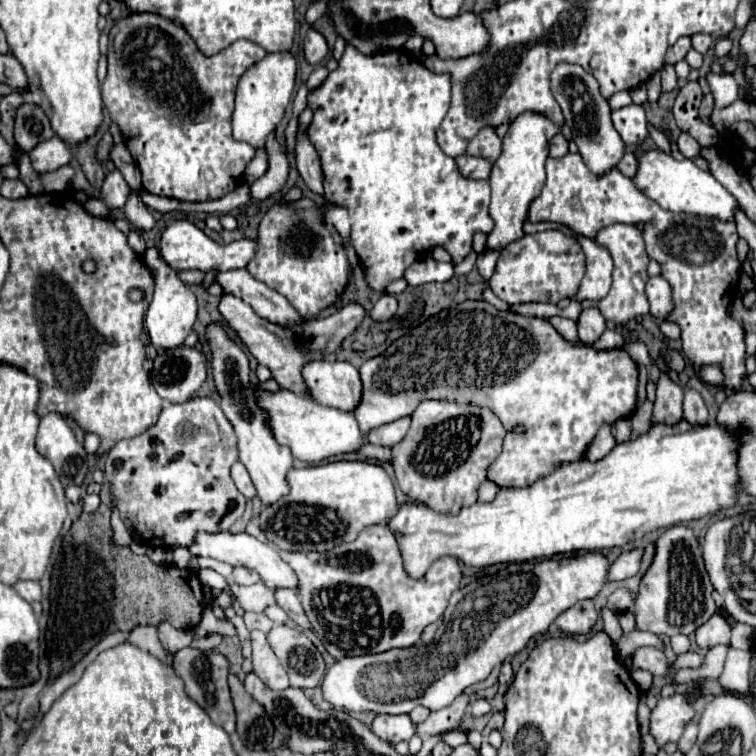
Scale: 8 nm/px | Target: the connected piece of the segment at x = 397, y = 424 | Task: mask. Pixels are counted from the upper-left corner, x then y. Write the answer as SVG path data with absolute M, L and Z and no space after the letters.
M405 416L405 418L399 418L395 422L389 422L389 424L383 424L379 428L373 428L367 432L367 440L371 444L377 444L377 446L387 446L391 448L393 444L401 442L409 430L409 424L411 424L411 418Z

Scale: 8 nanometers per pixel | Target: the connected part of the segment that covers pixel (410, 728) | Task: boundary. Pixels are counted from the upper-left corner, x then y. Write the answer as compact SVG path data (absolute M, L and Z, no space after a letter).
M379 714L373 720L371 730L385 742L389 742L391 746L399 744L401 740L409 740L411 736L415 736L415 722L407 716L407 714L399 714L399 716L389 716L389 714Z

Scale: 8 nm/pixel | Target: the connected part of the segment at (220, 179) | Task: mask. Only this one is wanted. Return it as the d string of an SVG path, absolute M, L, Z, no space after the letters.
M129 14L115 22L109 32L109 44L111 60L103 82L103 104L111 120L117 122L123 132L125 144L141 172L143 188L151 194L175 200L207 202L223 198L243 184L245 168L257 150L231 136L235 88L243 72L267 52L249 40L237 40L215 56L203 56L193 38L177 22L165 20L159 14Z

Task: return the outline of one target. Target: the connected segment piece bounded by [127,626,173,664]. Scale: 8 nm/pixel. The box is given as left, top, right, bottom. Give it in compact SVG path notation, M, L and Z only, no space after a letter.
M137 626L137 628L133 628L133 630L131 630L131 634L129 634L127 642L131 642L131 644L139 646L141 650L149 650L149 652L151 652L153 656L157 656L159 660L165 660L165 662L169 662L169 664L171 664L173 654L171 654L171 652L167 652L167 650L163 650L163 646L159 644L157 628L153 628L153 626Z

